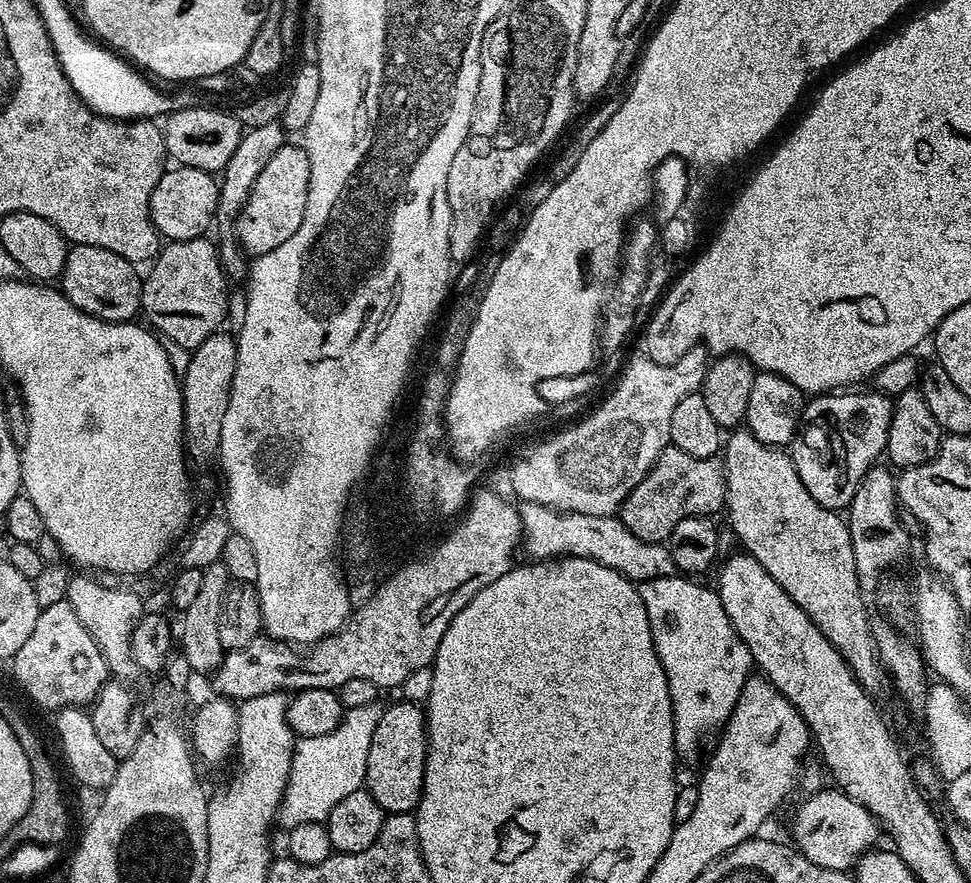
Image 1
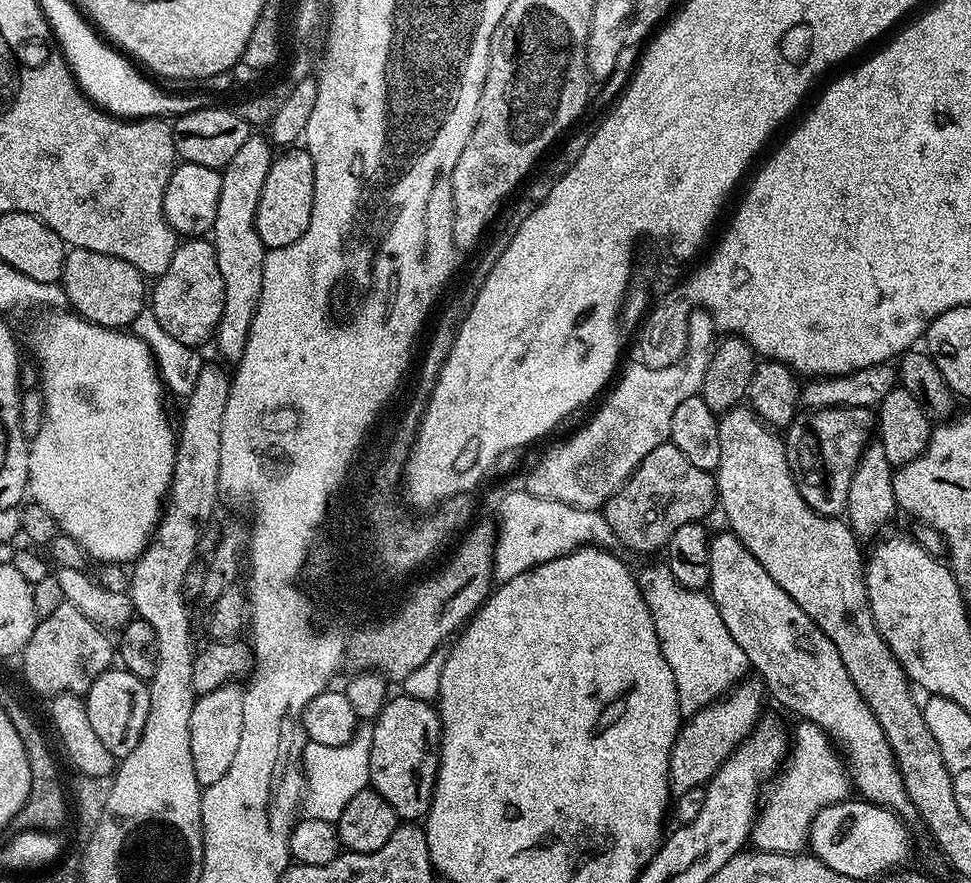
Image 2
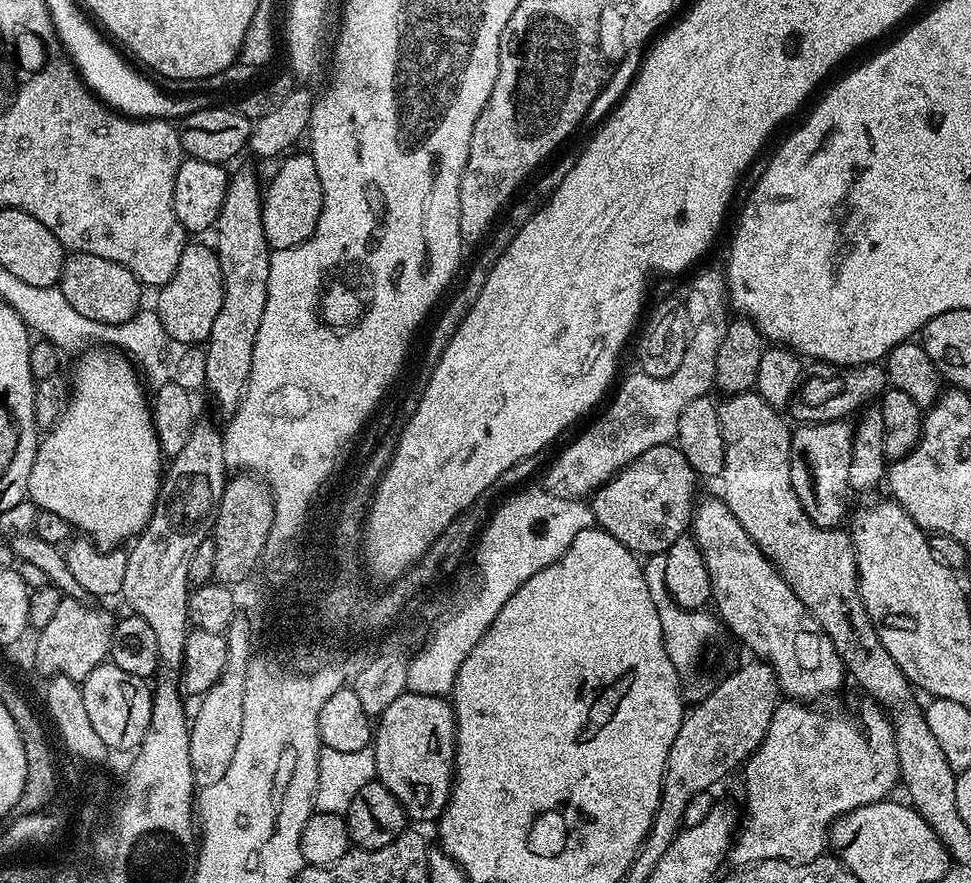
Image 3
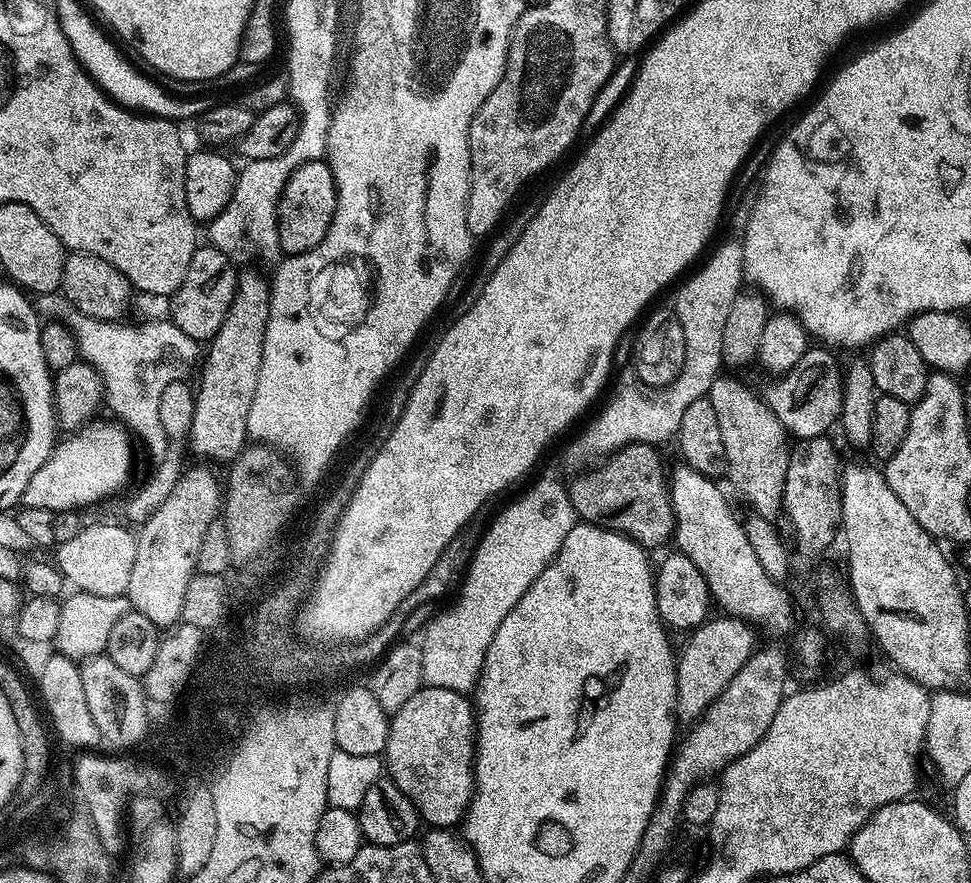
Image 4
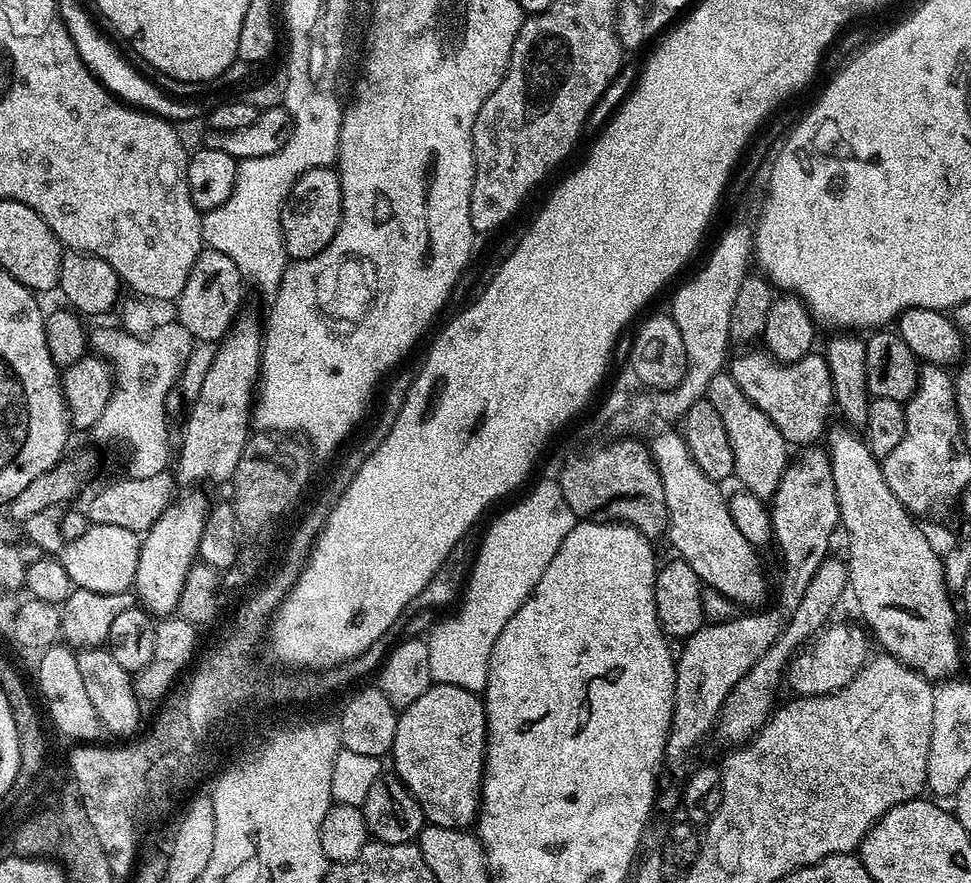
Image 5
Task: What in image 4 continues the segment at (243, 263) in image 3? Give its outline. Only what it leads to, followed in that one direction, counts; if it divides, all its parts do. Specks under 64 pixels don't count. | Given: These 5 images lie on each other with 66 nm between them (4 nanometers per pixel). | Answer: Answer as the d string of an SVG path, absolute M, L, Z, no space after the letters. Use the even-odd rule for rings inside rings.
M252 268L237 275L230 310L226 310L222 326L218 326L212 339L207 341L202 356L200 388L195 389L193 428L189 436L193 453L196 451L210 460L231 462L246 447L246 418L250 414L250 402L254 402L258 370L262 370L262 346L266 338L266 322L270 318L271 293L267 275Z

